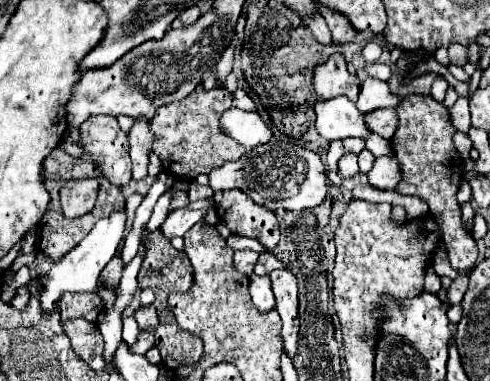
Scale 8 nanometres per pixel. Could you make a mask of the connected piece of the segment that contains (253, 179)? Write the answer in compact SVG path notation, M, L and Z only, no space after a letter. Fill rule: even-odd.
M271 141L247 151L241 161L231 161L221 169L209 173L209 185L213 191L241 189L255 203L267 209L289 209L303 211L321 205L327 197L327 169L315 151L309 151L295 143Z

